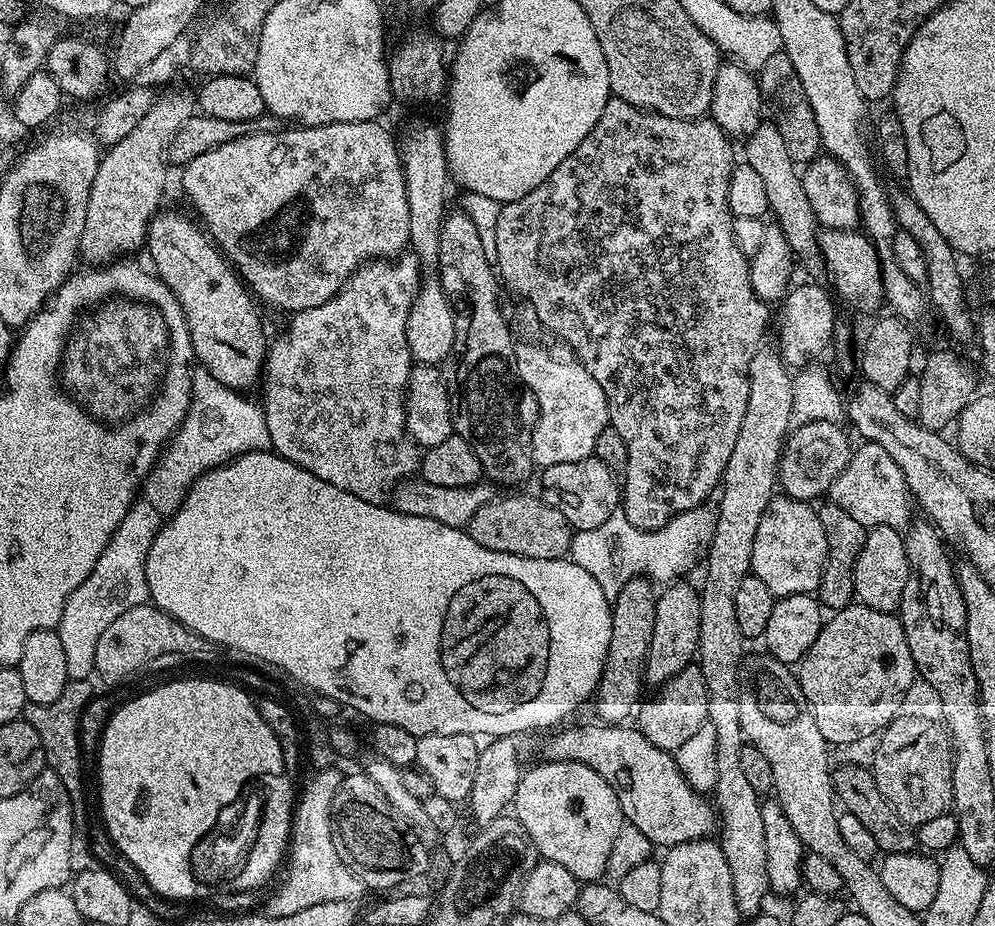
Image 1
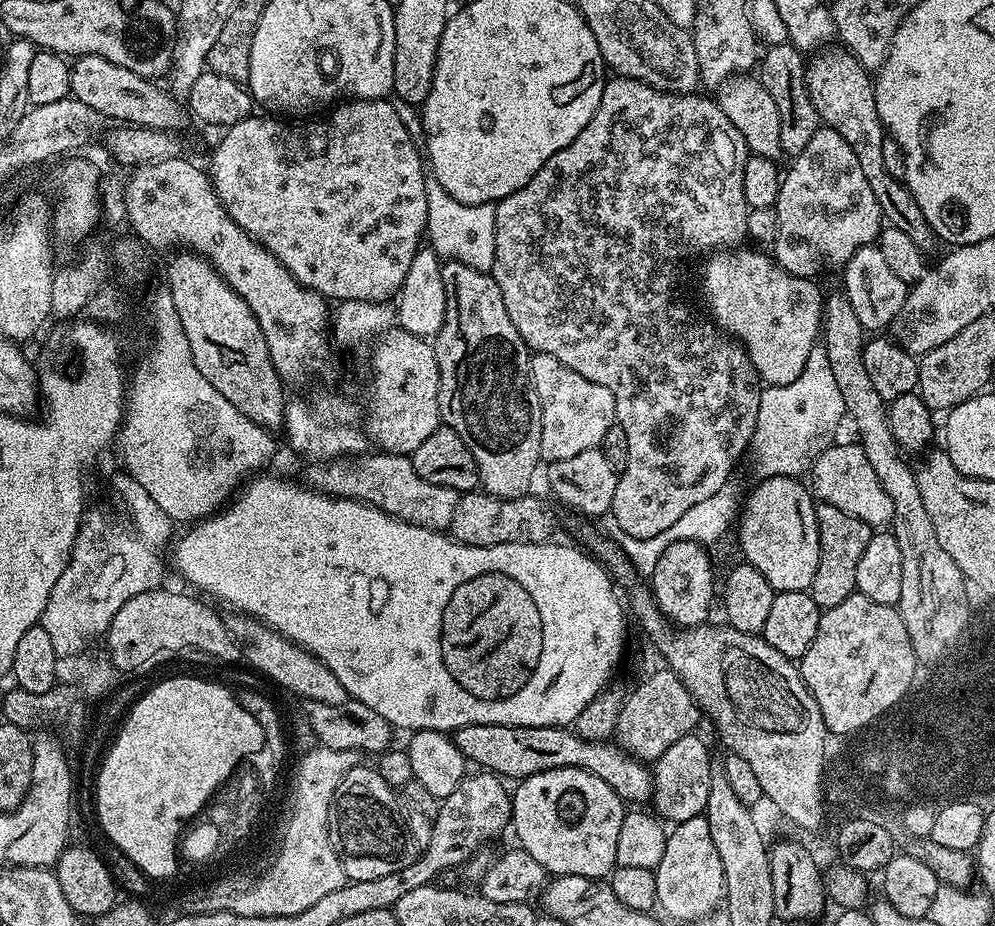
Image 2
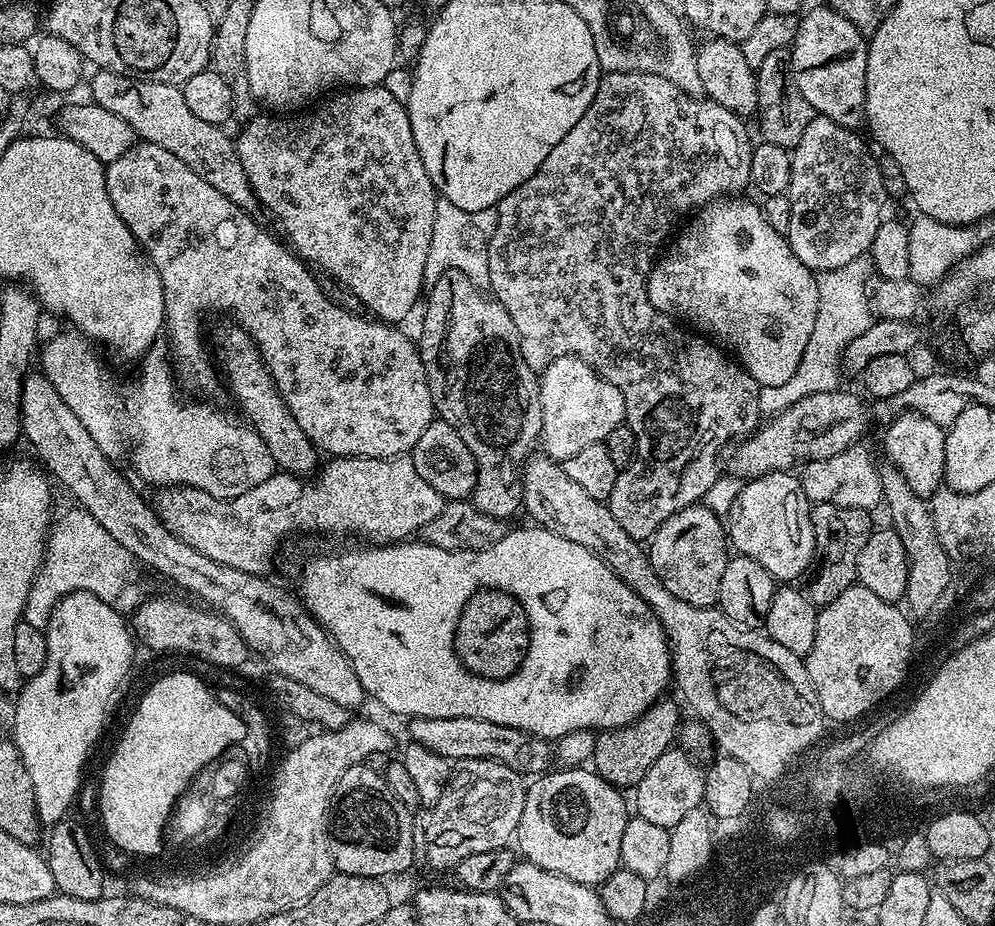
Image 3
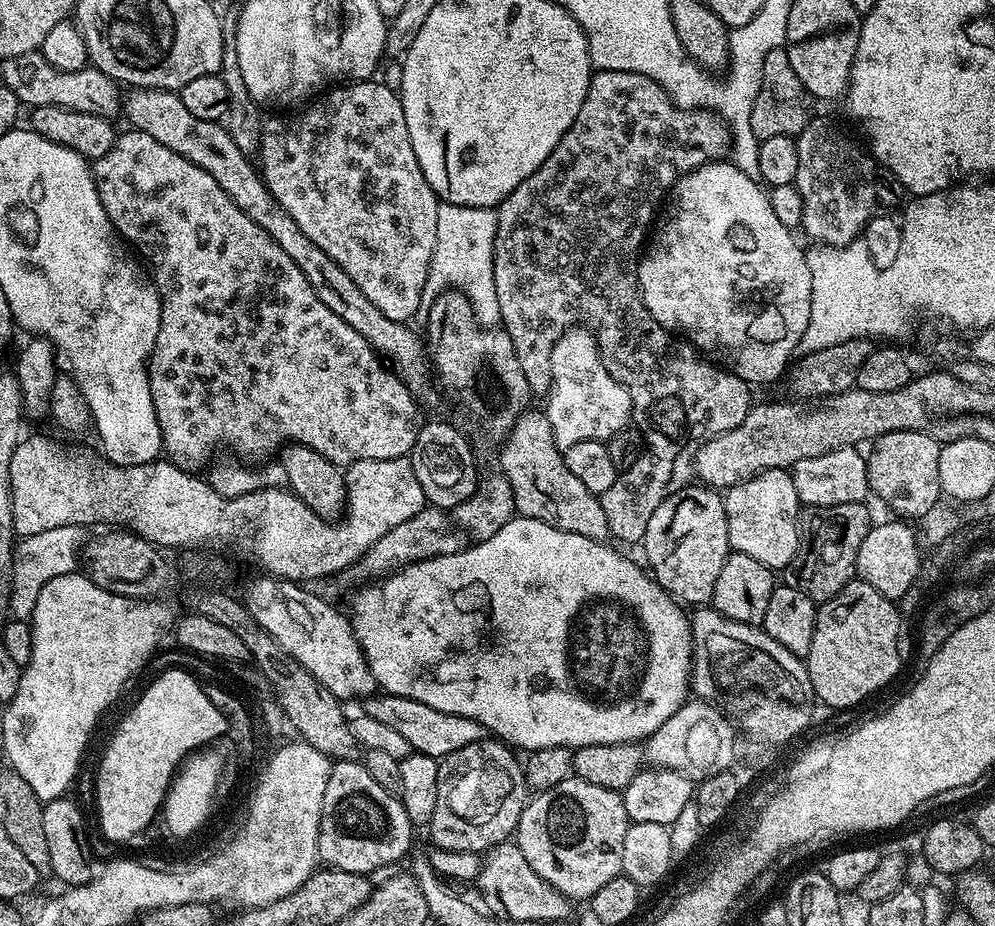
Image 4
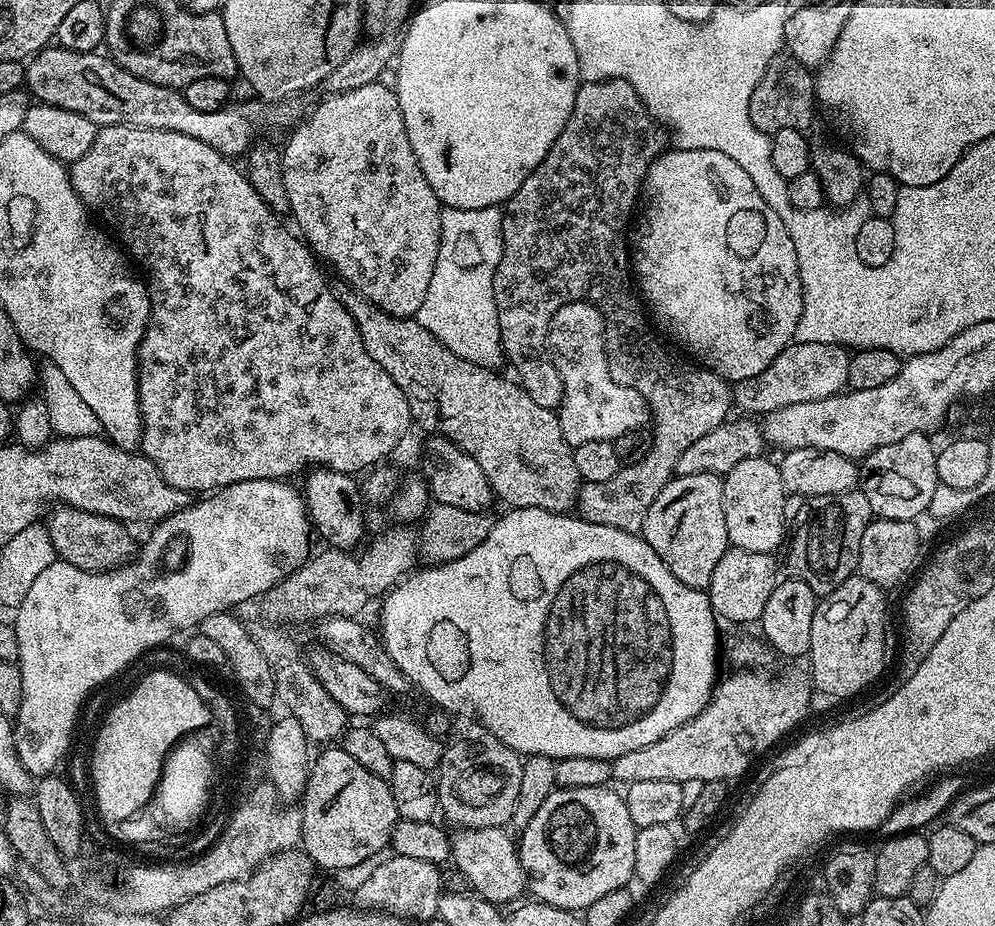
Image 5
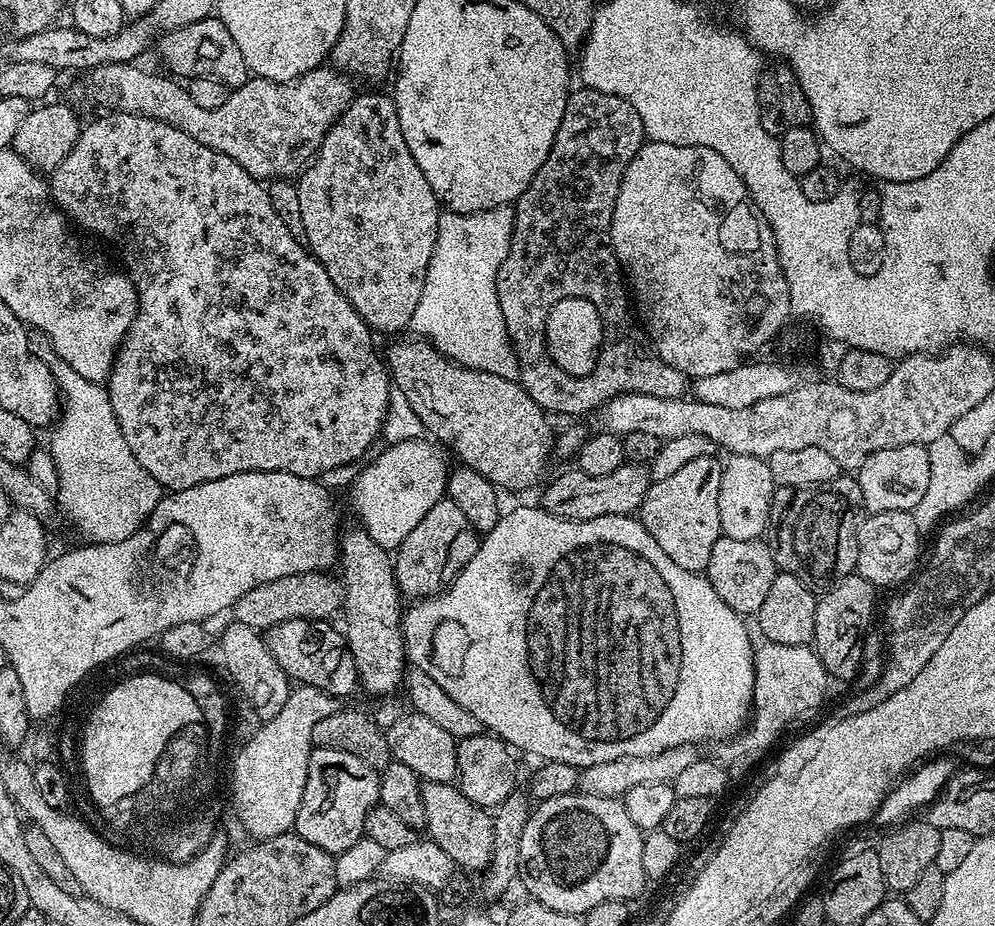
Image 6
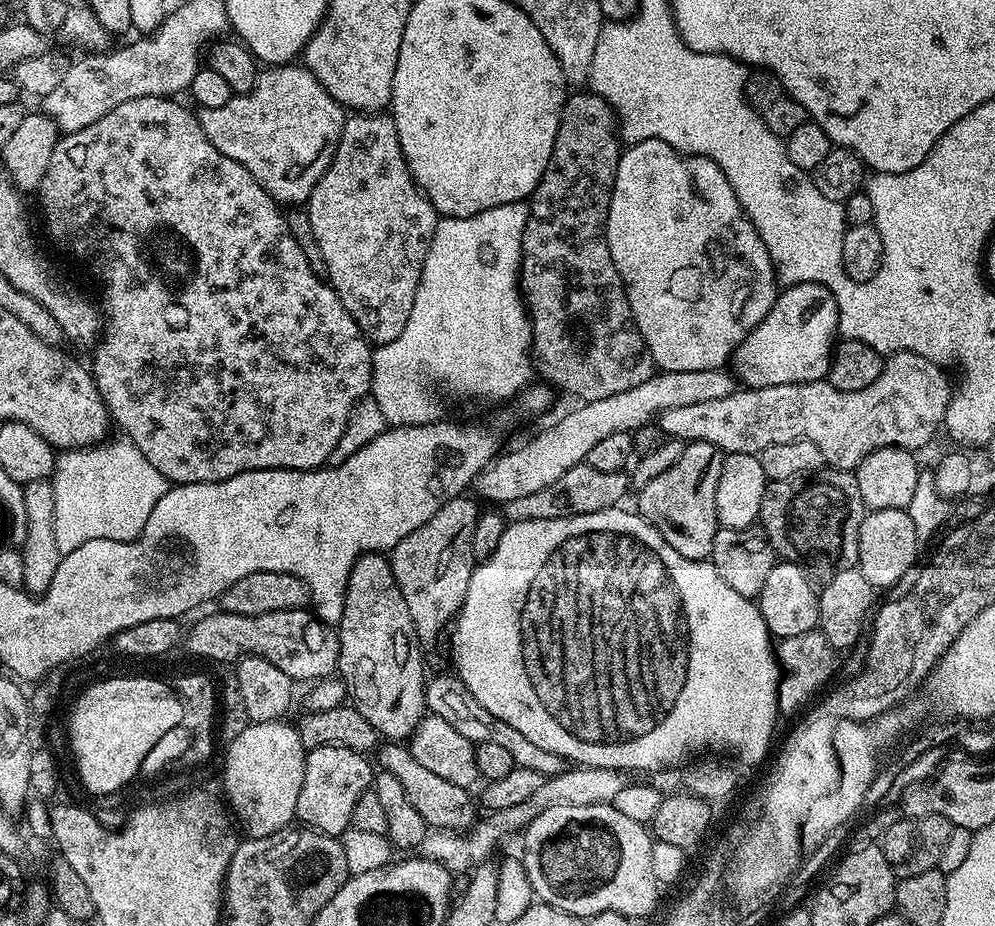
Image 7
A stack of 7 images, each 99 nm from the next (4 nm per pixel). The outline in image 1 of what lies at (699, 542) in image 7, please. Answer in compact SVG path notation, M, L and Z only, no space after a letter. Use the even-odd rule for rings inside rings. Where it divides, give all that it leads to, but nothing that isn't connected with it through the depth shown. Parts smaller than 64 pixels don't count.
M672 582L656 597L654 634L650 638L648 660L645 662L645 681L661 686L683 668L693 663L700 647L700 597L697 589L688 584Z

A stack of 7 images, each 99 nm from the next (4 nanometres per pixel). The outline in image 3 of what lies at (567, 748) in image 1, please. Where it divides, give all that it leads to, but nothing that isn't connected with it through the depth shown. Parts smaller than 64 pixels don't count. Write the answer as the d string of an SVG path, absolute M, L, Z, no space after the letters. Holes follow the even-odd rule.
M413 716L407 721L411 743L426 746L434 754L442 754L450 762L486 758L497 760L521 774L540 774L553 763L554 748L549 741L529 732L520 732L510 726L498 726L498 722L486 722L482 718L426 718Z

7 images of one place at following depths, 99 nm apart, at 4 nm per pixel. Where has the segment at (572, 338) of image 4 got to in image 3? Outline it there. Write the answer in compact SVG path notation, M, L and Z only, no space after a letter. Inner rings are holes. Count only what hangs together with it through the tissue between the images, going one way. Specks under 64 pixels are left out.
M576 355L550 362L539 373L538 379L542 410L539 443L543 455L549 456L551 460L562 462L586 446L601 443L610 434L610 430L625 423L624 399L618 386L603 380L587 361L580 360Z

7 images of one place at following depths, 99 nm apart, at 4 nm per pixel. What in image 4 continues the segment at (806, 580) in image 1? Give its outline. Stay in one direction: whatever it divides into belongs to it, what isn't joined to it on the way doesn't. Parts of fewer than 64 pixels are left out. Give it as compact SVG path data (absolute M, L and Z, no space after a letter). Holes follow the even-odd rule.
M775 468L751 476L723 493L728 527L728 546L733 552L750 554L762 566L779 570L793 563L800 551L798 521L802 505L798 490L794 490L794 478L786 468Z

